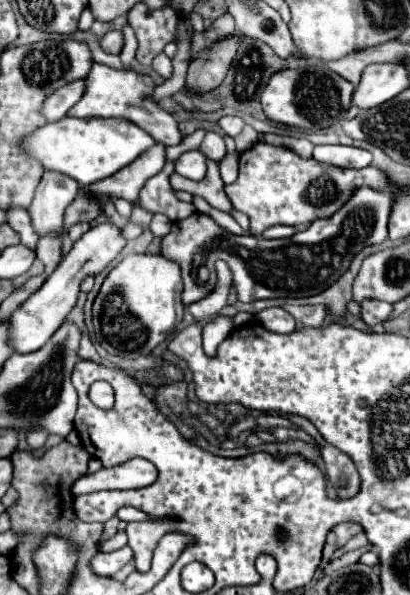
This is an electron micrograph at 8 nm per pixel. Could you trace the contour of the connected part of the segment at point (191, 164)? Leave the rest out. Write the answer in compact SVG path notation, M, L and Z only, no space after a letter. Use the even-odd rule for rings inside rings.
M187 151L175 161L175 173L179 173L185 179L201 181L205 177L205 157L201 151Z

